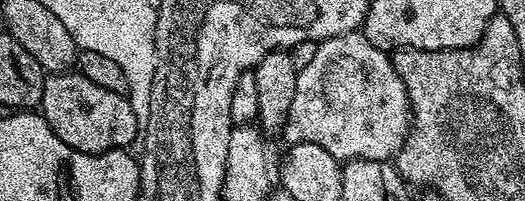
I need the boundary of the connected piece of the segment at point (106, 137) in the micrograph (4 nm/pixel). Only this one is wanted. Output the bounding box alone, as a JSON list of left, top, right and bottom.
[39,71,139,153]

